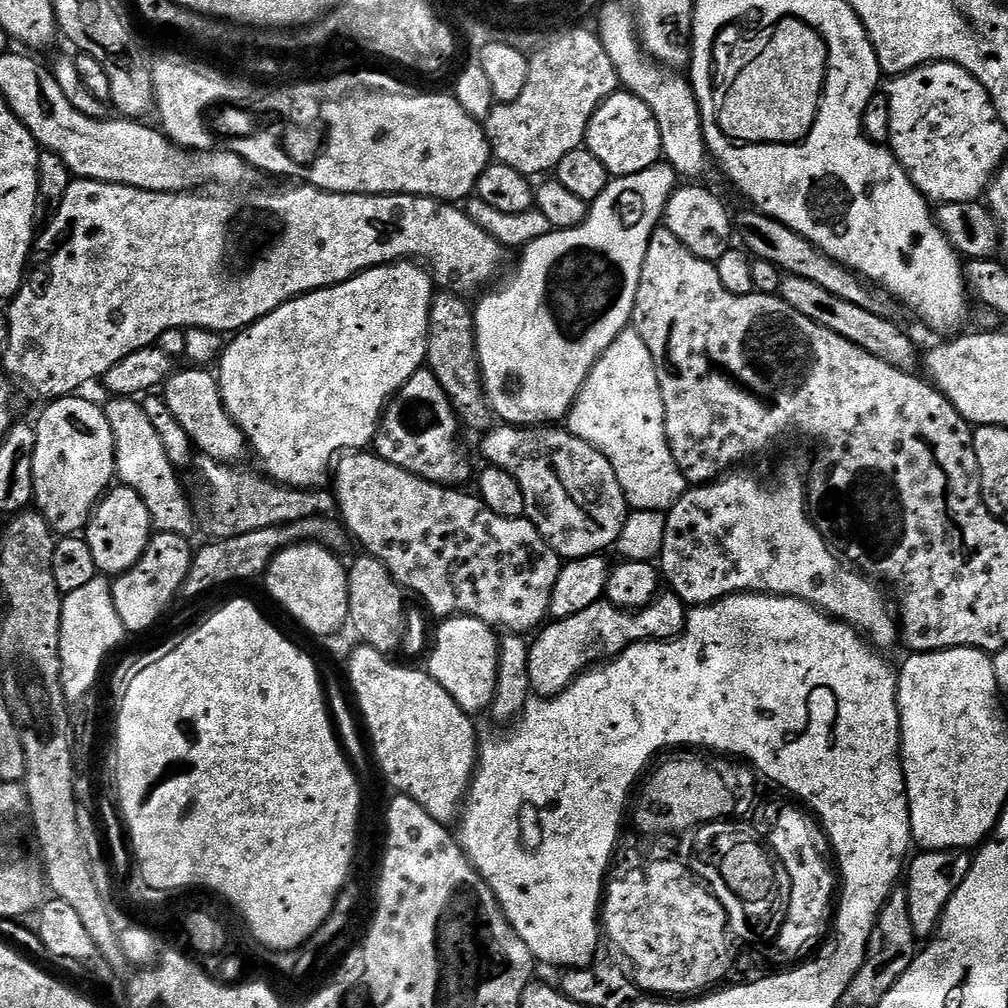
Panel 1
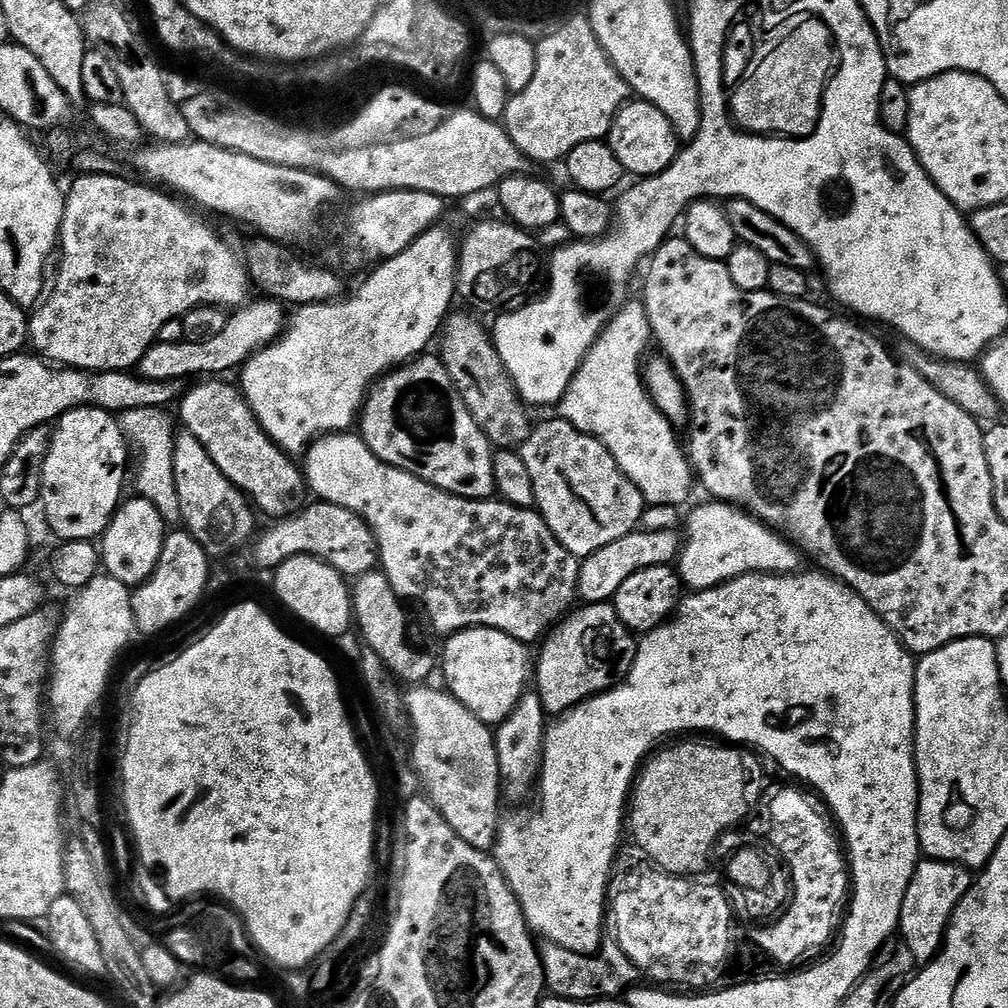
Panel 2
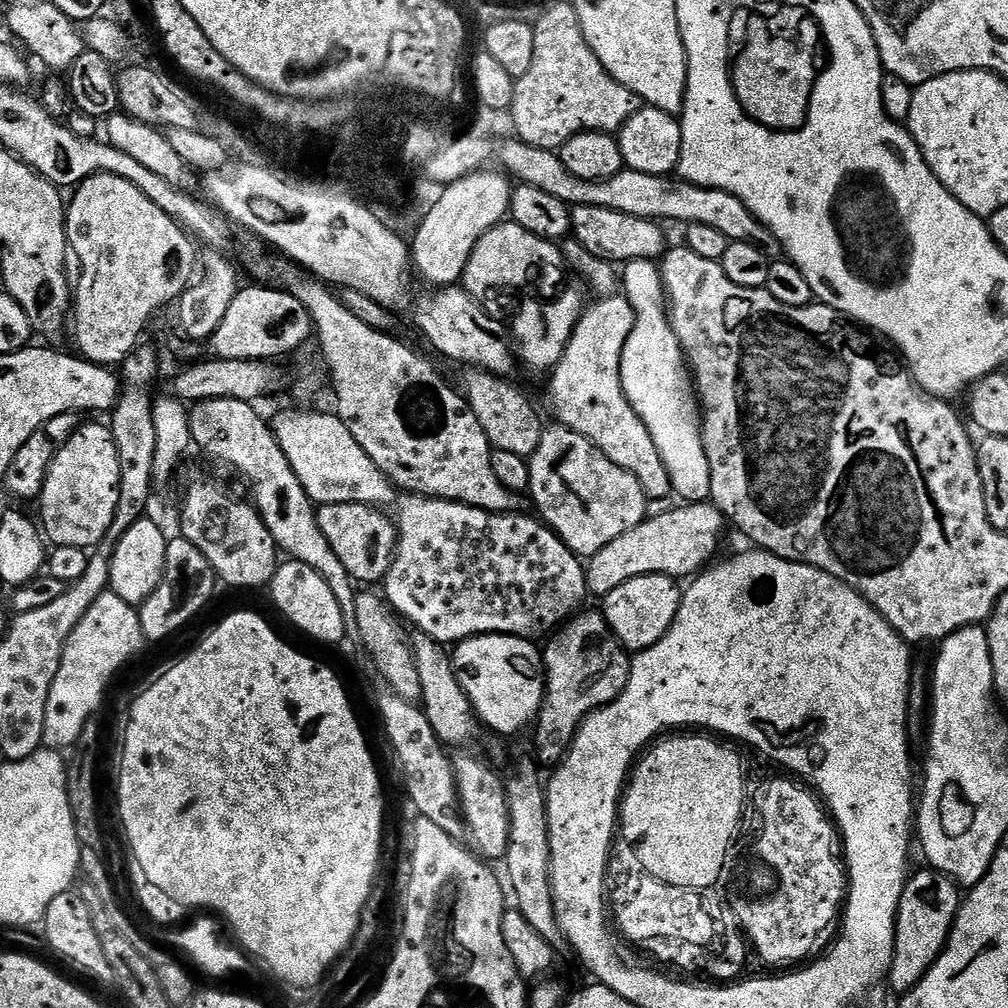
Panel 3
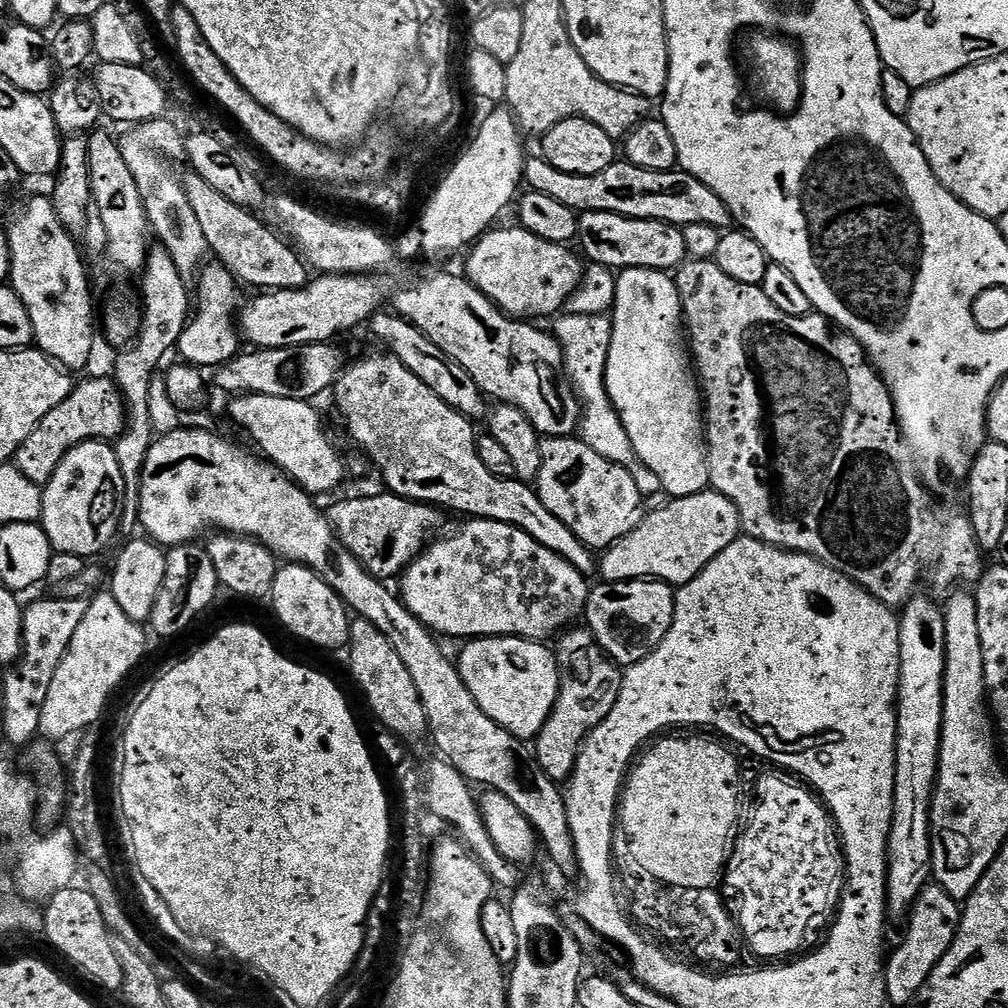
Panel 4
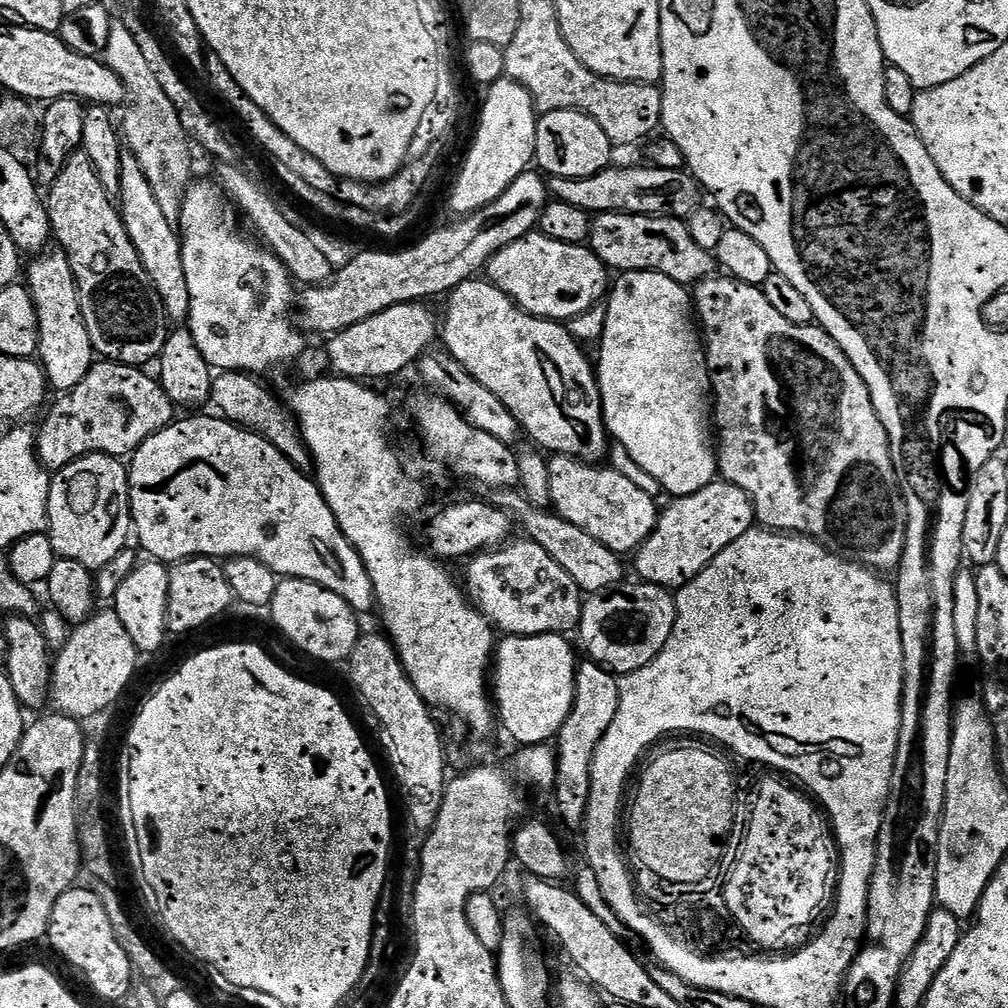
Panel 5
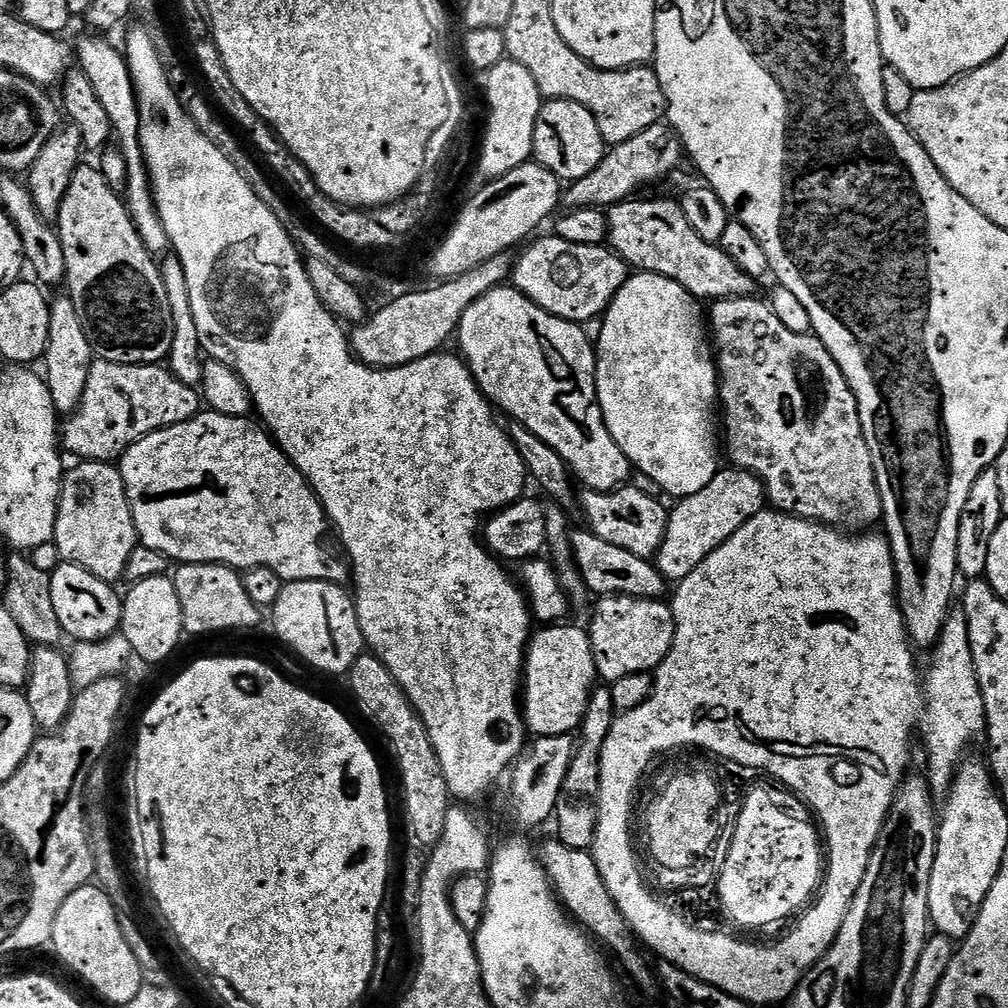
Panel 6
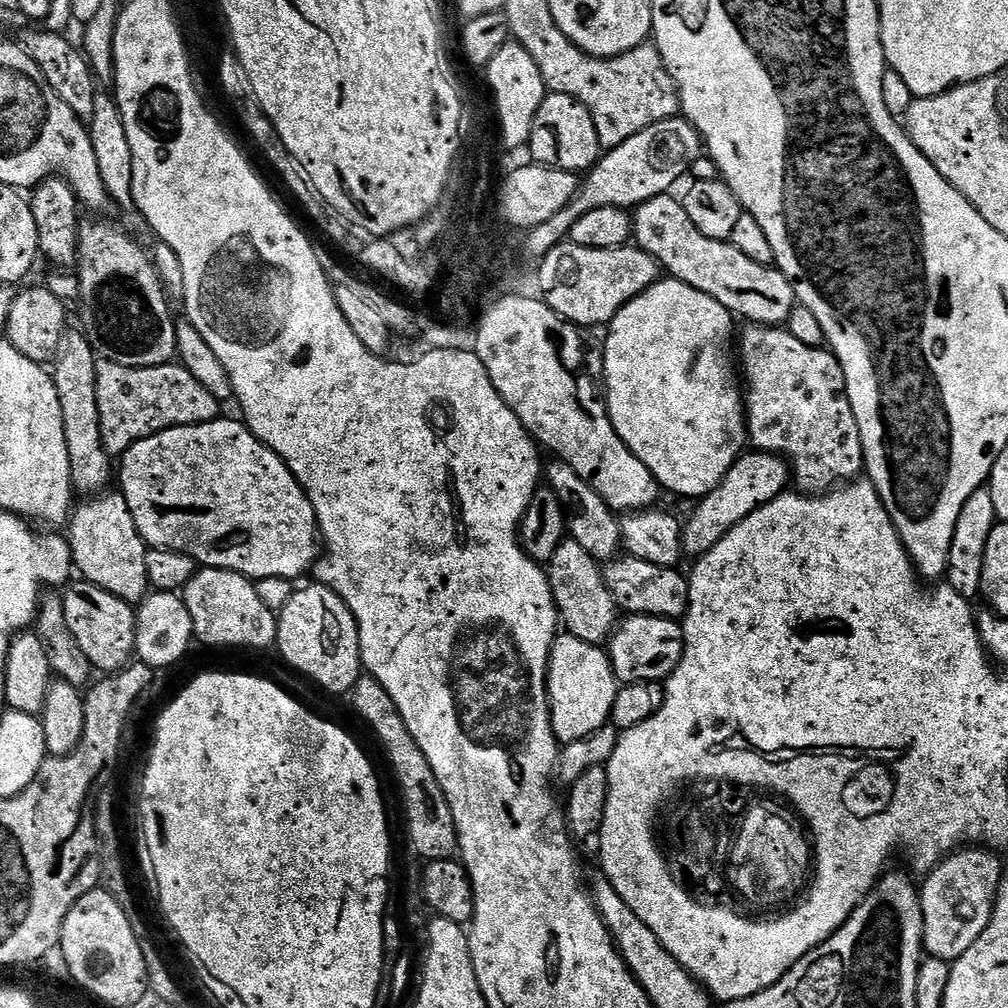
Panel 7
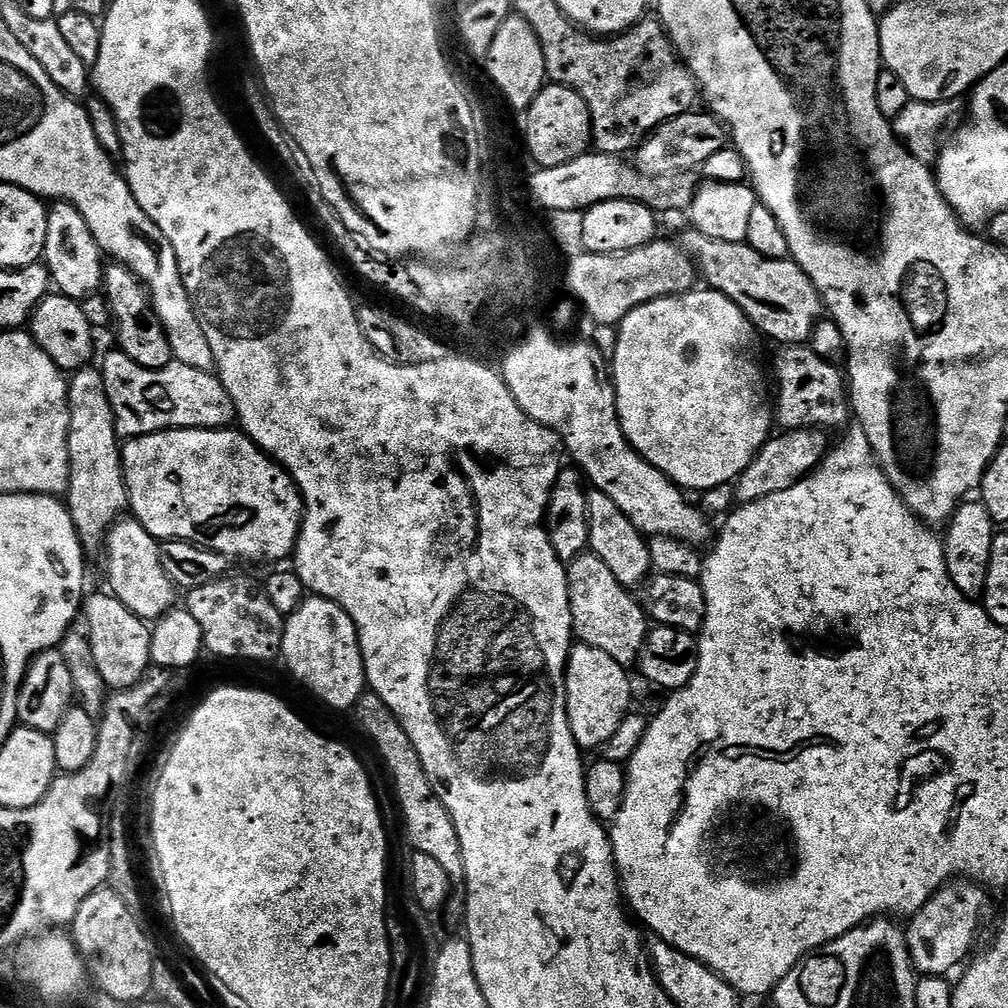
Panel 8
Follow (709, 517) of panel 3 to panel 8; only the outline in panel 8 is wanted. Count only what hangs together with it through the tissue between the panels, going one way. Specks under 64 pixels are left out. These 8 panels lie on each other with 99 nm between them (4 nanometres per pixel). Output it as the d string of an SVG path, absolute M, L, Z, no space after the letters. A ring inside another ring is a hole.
M797 428L784 430L773 435L758 450L754 462L746 466L746 470L735 481L737 501L740 504L749 504L758 498L766 498L766 494L778 494L778 490L790 490L800 480L803 480L809 472L820 467L821 460L829 451L830 443L823 431L814 428Z

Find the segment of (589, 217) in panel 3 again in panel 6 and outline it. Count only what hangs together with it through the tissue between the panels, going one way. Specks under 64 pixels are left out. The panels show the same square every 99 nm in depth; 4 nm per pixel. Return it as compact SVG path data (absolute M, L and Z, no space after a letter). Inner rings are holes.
M633 198L623 200L621 204L614 204L607 209L608 217L608 238L607 243L617 256L621 256L633 269L642 272L653 272L659 276L670 278L678 282L678 286L686 289L691 296L701 302L715 302L717 300L729 300L731 296L752 296L755 288L758 288L757 281L752 280L726 254L721 250L719 244L706 242L701 238L698 230L686 222L686 214L681 210L679 203L673 200L640 200Z

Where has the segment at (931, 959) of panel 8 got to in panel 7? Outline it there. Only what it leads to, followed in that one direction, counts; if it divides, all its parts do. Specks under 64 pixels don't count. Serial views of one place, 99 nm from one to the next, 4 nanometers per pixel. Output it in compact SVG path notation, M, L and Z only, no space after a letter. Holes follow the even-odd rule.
M957 850L944 857L920 888L920 905L924 919L924 952L939 960L955 962L986 930L996 908L996 895L1000 892L1000 860L995 851L964 852Z

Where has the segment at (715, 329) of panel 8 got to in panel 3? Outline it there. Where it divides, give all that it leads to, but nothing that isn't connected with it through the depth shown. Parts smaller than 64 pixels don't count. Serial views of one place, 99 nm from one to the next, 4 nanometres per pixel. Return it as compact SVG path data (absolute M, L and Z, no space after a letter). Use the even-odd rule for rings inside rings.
M629 260L622 268L622 295L630 302L630 306L636 315L634 322L634 330L630 330L630 338L626 338L626 346L622 350L622 366L620 367L620 377L622 378L622 390L626 394L626 398L630 402L630 406L634 410L634 414L638 414L638 418L642 420L646 426L646 430L650 432L650 438L654 440L654 446L658 448L658 454L666 470L670 474L670 482L672 483L671 491L677 496L681 496L681 501L690 504L703 504L711 497L710 490L710 464L706 462L706 454L704 453L704 443L702 442L702 434L700 433L702 427L702 413L698 403L698 397L694 387L693 377L690 375L690 369L684 358L684 351L680 349L678 338L672 330L672 324L668 320L668 309L666 307L666 297L664 295L664 283L660 278L660 269L655 260Z

